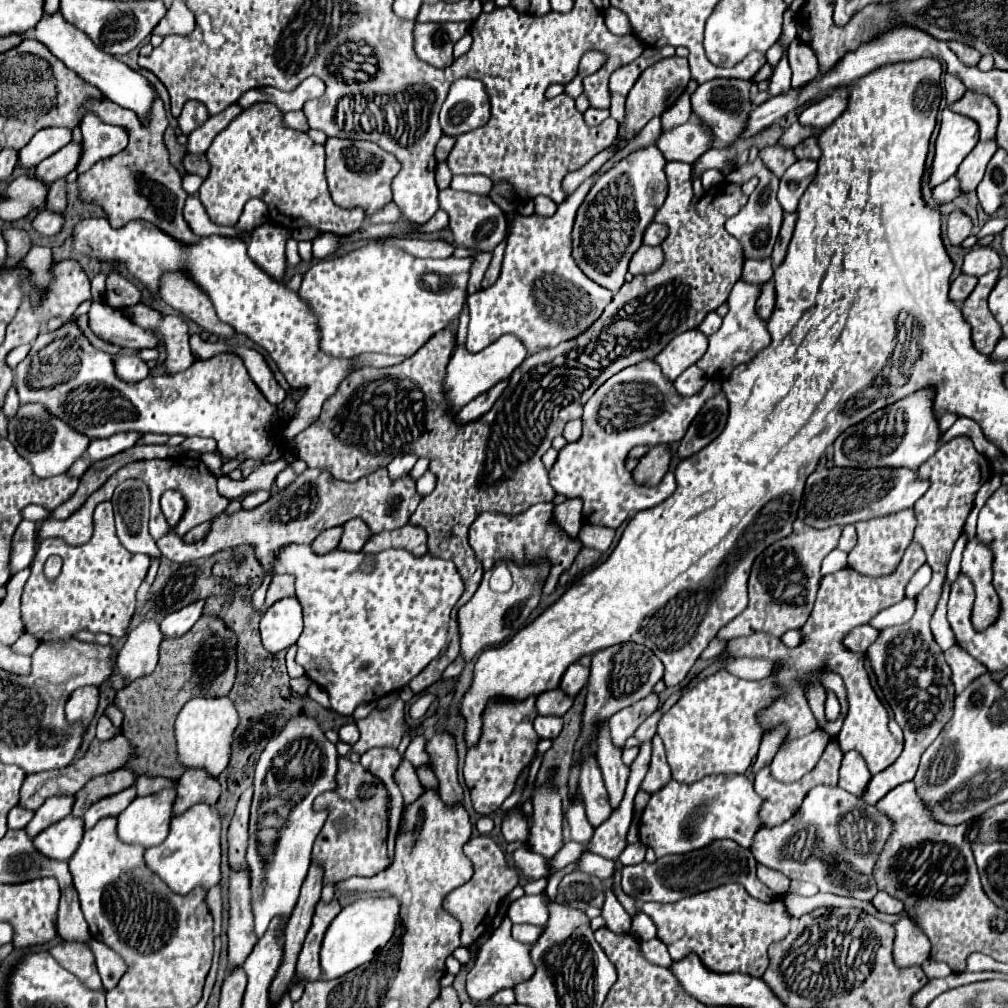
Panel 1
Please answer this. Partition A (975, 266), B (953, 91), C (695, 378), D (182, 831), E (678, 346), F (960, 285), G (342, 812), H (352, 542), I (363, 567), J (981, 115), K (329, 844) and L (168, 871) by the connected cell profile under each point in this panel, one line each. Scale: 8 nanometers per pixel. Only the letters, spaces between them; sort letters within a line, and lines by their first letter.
A
B
C
D L
E
F
G K
H
I
J

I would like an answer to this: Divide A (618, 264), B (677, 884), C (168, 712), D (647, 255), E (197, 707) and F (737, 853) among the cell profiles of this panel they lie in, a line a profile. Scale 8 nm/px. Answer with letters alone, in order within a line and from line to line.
A
B F
C
D
E

